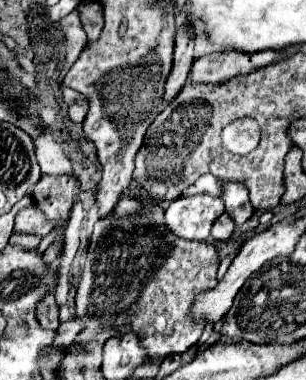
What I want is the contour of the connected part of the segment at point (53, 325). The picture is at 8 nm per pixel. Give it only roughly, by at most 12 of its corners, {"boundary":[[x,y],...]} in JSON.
{"boundary":[[52,292],[38,303],[43,329],[59,327],[58,304]]}

